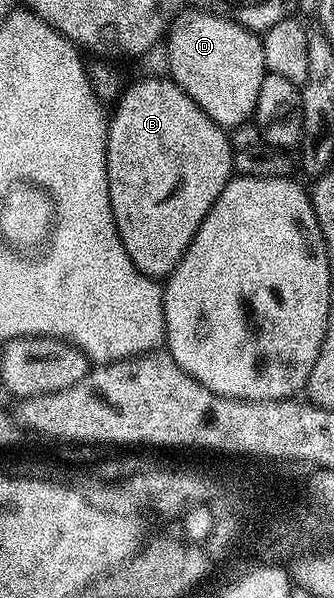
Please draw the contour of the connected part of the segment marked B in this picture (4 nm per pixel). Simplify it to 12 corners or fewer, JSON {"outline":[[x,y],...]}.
{"outline":[[128,83],[109,202],[166,278],[233,179],[231,137],[181,86]]}

